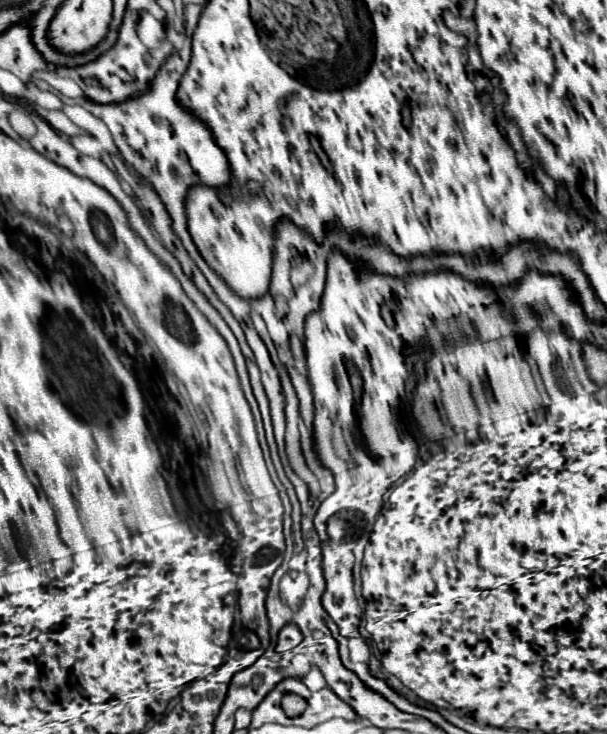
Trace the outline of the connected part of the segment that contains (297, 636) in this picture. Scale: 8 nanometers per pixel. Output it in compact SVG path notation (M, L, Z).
M286 624L280 634L278 634L278 644L276 644L276 652L286 652L294 646L298 646L302 642L302 632L296 624Z

